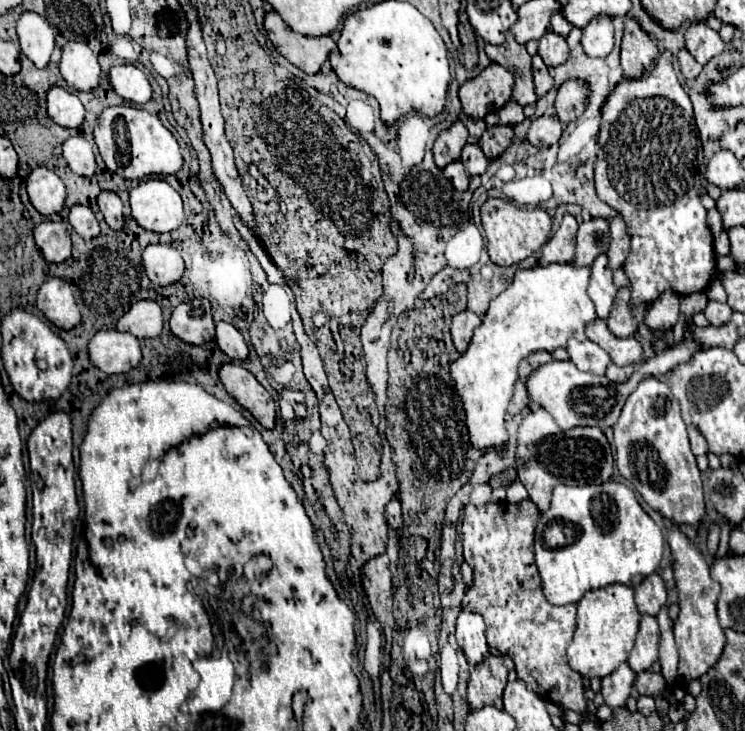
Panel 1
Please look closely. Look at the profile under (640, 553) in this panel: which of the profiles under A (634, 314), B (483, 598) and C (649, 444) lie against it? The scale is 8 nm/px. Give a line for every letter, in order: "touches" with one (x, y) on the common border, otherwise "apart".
A: apart
B: touches (538, 571)
C: touches (629, 484)

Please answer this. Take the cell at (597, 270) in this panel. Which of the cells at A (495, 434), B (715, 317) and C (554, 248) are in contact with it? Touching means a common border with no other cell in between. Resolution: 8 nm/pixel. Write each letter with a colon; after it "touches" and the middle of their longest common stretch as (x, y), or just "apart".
A: touches (589, 295)
B: apart
C: apart

